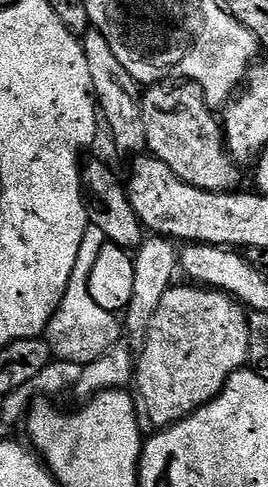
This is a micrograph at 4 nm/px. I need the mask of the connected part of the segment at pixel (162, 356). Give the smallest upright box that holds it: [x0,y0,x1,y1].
[134,284,249,428]

